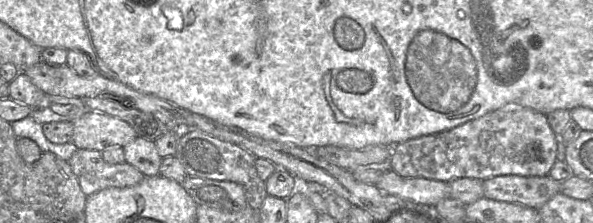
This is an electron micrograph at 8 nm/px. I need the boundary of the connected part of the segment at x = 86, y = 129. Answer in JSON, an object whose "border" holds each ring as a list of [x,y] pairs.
{"border":[[[89,110],[73,122],[72,143],[78,149],[97,150],[124,147],[136,137],[136,131],[125,121],[102,111]]]}

